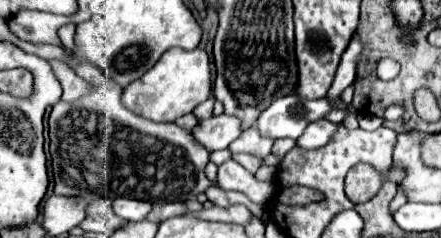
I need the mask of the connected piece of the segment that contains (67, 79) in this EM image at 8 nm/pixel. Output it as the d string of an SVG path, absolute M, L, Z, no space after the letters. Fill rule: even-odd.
M49 60L49 64L53 66L55 74L59 76L61 86L63 86L63 96L61 96L63 102L75 102L75 100L83 98L91 90L91 88L87 88L87 82L81 80L67 64L57 62L57 60Z

